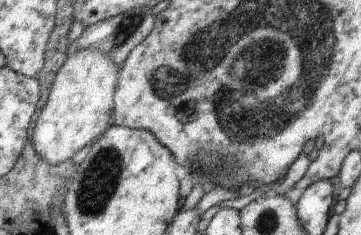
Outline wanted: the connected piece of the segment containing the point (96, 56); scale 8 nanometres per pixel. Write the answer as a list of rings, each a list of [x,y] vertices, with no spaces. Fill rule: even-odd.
[[[77,48],[61,64],[49,102],[37,118],[32,135],[37,153],[51,167],[70,159],[80,148],[102,136],[110,126],[110,110],[113,110],[119,68],[110,56],[93,48]]]

